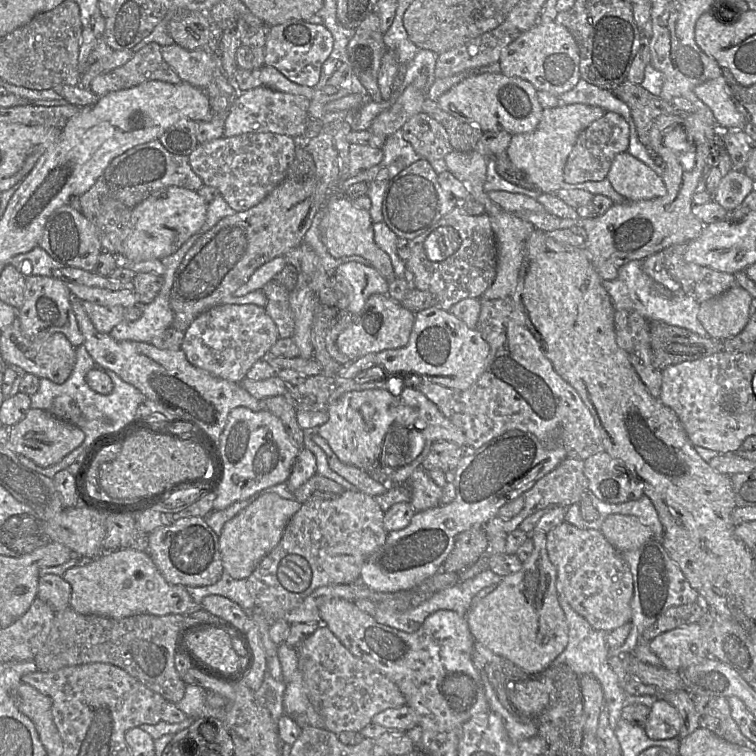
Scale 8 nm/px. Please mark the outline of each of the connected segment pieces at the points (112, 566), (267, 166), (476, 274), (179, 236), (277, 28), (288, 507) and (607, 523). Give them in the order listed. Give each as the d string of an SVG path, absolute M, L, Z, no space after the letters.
M131 548L103 553L69 568L62 577L71 585L70 607L83 615L115 619L139 614L183 615L197 606L186 586L168 583L147 552Z
M270 132L223 136L198 143L188 156L189 163L203 185L216 188L236 212L246 211L260 203L287 177L295 158L296 141L290 136Z
M458 204L424 233L408 241L410 257L405 270L413 275L413 287L429 292L443 310L465 298L482 298L497 269L497 243L490 216L468 215Z
M170 186L159 190L132 209L132 232L123 243L122 256L129 261L163 259L174 254L205 223L208 204L196 191Z
M288 20L270 27L264 47L264 64L276 68L296 84L313 88L320 79L322 65L329 57L333 44L333 36L323 24Z
M266 493L227 521L223 526L221 534L218 536L224 570L236 580L247 580L259 562L280 542L287 523L300 508L301 504L295 499L287 500L275 493Z
M611 514L602 523L600 532L620 553L637 549L654 538L653 532L630 515Z

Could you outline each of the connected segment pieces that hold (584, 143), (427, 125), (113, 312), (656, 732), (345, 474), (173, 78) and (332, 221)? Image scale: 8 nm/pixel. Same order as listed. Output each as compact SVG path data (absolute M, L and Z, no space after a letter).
M606 112L601 118L593 121L577 137L565 163L563 181L569 184L577 184L587 181L601 181L607 178L615 156L627 151L628 146L628 123L617 113Z
M424 112L409 118L401 131L421 159L444 159L453 150L445 128Z
M82 301L83 308L90 318L95 329L103 334L110 331L121 322L134 322L142 315L142 306L133 307L101 306L88 301Z
M663 698L656 700L643 729L652 740L677 738L680 730L680 716L677 709Z
M313 431L311 436L312 440L325 453L329 467L339 476L354 485L360 492L371 497L376 497L388 490L389 486L386 482L377 481L362 469L341 462L329 444L316 432Z
M156 42L147 44L128 62L111 72L124 82L124 89L152 80L171 84L182 82L178 74L163 59L161 46Z
M330 196L324 205L324 217L320 223L320 239L334 258L358 255L365 258L390 283L395 278L388 255L374 241L373 222L369 211L358 208L343 196Z

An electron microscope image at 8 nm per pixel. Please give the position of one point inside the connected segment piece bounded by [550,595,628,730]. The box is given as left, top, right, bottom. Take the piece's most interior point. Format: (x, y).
(586, 652)

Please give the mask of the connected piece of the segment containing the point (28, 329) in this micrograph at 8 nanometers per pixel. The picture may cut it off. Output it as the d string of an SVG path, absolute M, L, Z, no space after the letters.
M53 276L25 277L23 305L17 310L22 333L27 338L47 337L53 333L62 333L76 348L83 344L84 337L79 329L71 305L72 294L67 283Z

